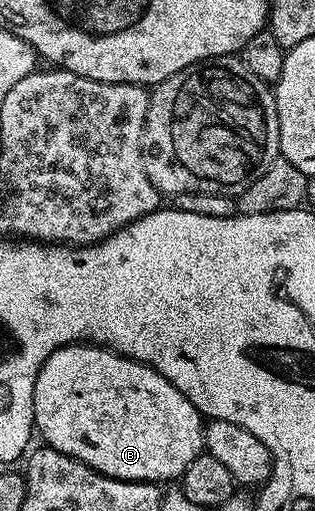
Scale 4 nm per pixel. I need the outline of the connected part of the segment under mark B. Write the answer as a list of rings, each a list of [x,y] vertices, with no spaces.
[[[92,342],[63,346],[43,362],[33,383],[33,423],[36,435],[42,436],[48,447],[116,480],[176,481],[193,459],[205,452],[206,421],[183,393],[154,368]]]

